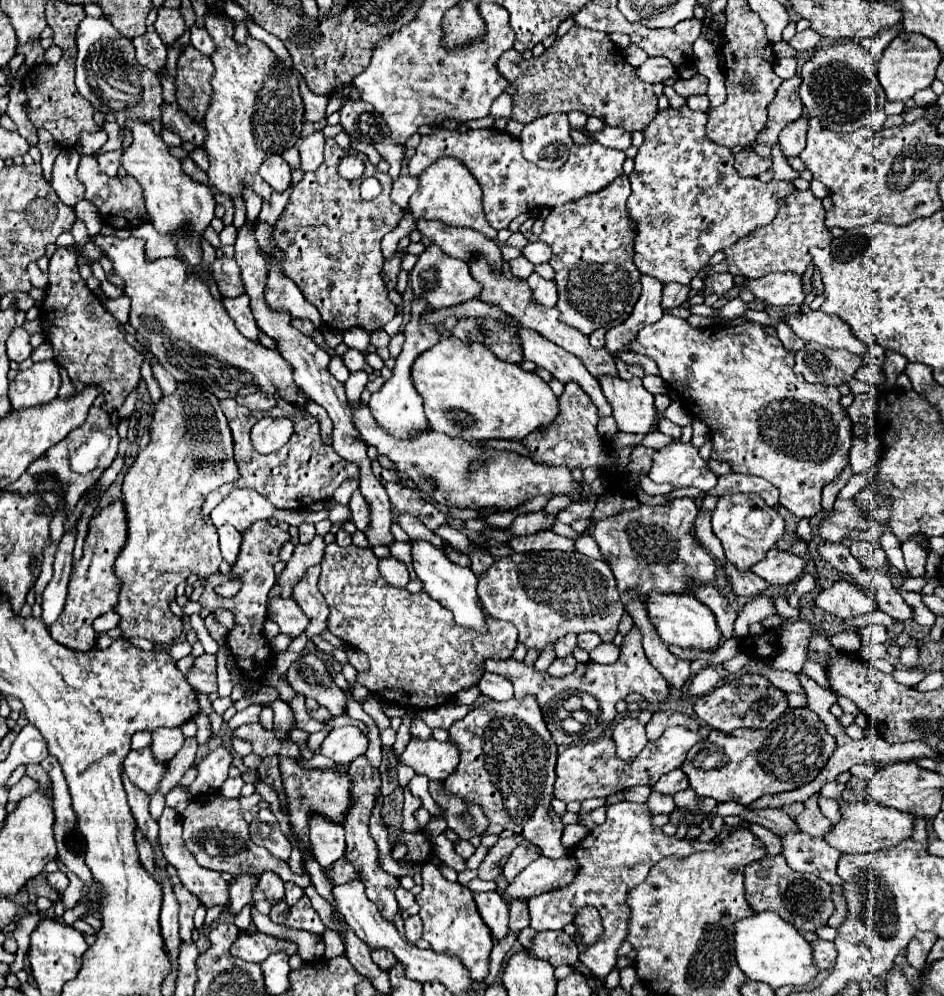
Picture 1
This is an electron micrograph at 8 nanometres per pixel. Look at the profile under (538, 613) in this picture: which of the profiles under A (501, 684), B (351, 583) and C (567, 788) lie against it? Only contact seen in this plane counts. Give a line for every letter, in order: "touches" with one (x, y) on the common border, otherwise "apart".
A: apart
B: touches (509, 622)
C: apart

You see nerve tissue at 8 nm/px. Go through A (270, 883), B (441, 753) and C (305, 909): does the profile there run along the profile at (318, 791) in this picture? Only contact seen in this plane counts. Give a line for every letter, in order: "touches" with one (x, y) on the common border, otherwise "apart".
A: apart
B: apart
C: apart

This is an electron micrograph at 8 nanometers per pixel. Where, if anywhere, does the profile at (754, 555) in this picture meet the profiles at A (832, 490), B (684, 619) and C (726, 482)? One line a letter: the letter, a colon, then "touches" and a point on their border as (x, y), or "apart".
A: apart
B: apart
C: touches (752, 493)

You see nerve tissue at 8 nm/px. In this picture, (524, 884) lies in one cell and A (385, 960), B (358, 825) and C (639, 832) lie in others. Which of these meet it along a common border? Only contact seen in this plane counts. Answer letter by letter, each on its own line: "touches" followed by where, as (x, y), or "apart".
A: apart
B: apart
C: touches (562, 886)

